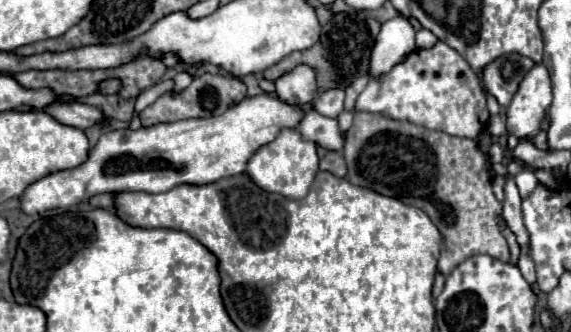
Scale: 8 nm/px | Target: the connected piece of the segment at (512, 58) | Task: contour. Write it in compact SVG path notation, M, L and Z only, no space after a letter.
M521 54L499 56L493 62L483 66L483 70L481 70L483 86L505 108L505 106L509 106L513 94L517 92L519 82L523 80L523 74L527 74L527 70L531 66L533 66L533 60L525 58Z

